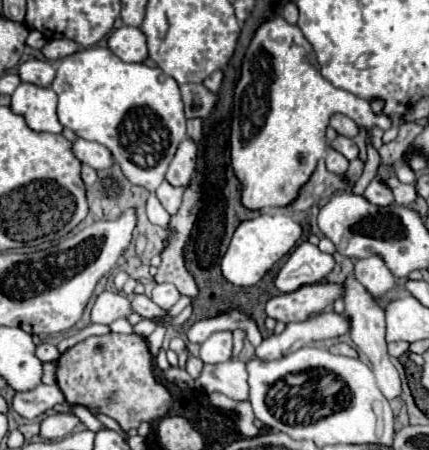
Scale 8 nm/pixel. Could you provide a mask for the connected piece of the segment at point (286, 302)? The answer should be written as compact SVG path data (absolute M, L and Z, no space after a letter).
M314 283L304 285L292 293L272 297L266 303L266 315L282 323L304 321L314 313L324 311L336 299L344 299L344 285L340 283Z

